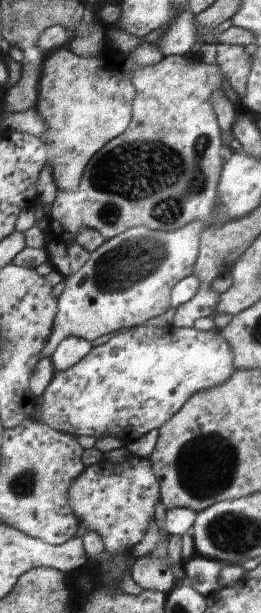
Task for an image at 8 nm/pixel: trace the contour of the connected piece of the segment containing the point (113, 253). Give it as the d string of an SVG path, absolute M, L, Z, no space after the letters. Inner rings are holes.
M200 220L172 231L150 230L148 227L136 226L104 241L98 249L90 253L90 258L78 272L73 272L64 278L65 288L59 298L55 329L51 341L48 342L48 348L44 350L44 357L52 357L56 352L56 346L68 336L93 341L104 334L117 332L123 327L132 329L140 326L146 320L164 314L170 308L168 306L170 290L174 289L184 277L194 273L196 261L199 260L202 230L206 228L202 226Z

